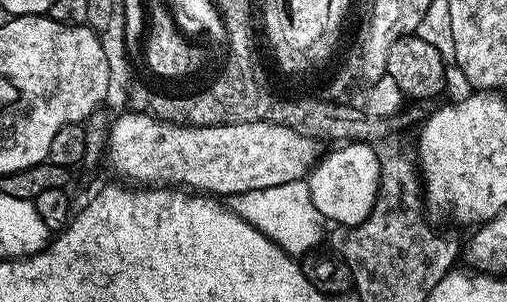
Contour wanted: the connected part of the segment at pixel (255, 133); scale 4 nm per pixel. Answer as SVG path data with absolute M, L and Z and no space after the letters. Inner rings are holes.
M124 111L111 122L106 161L120 176L117 178L140 187L183 187L229 197L303 180L319 160L320 147L317 140L273 121L175 125L145 113Z

